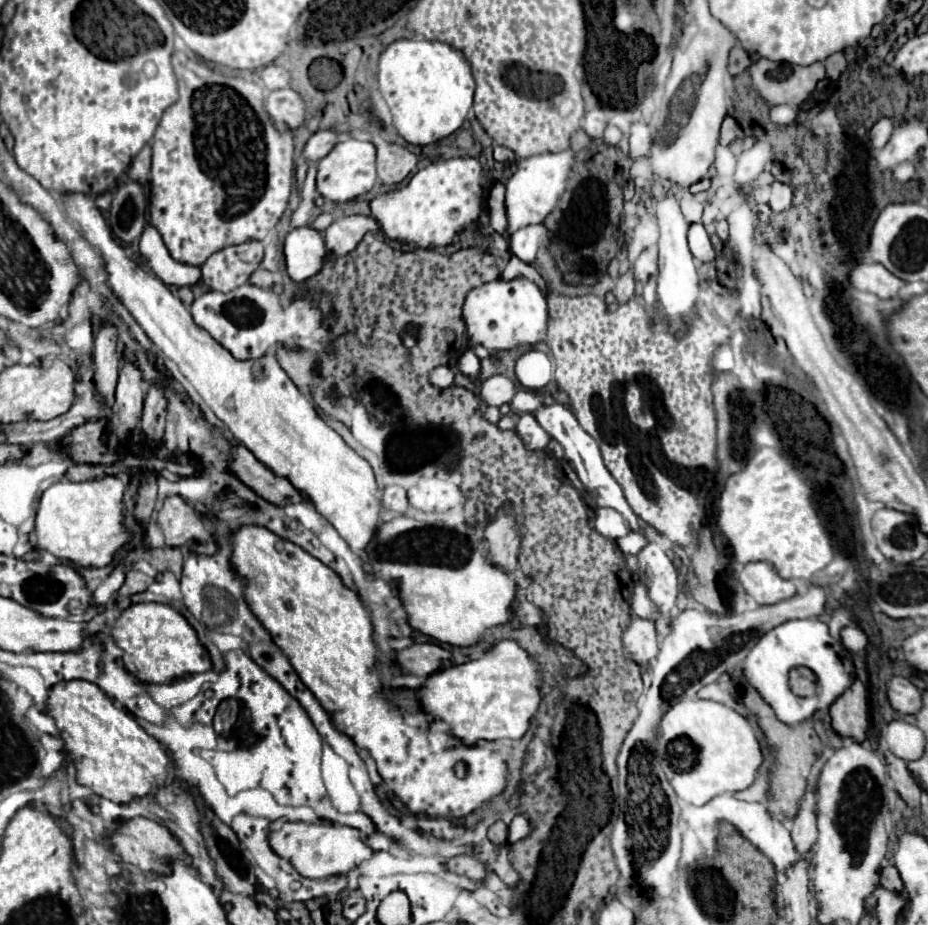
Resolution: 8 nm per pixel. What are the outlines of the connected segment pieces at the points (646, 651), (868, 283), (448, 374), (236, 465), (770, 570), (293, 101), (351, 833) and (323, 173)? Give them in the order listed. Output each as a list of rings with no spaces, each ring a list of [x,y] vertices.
[[[633,615],[631,625],[627,627],[627,631],[623,633],[623,645],[627,655],[639,663],[639,665],[649,665],[653,655],[659,649],[659,641],[655,635],[655,627],[651,621],[643,621],[639,617]]]
[[[861,263],[851,271],[851,285],[877,295],[879,299],[893,299],[905,281],[897,279],[877,263]]]
[[[435,367],[429,375],[431,383],[439,389],[447,389],[453,385],[453,377],[455,377],[455,371],[451,367]]]
[[[231,445],[233,447],[233,461],[231,461],[231,471],[245,483],[249,485],[257,495],[263,499],[283,505],[287,499],[291,501],[303,501],[303,497],[293,489],[293,485],[287,479],[281,479],[273,475],[263,463],[259,463],[251,451],[247,451],[241,445]]]
[[[767,561],[747,563],[739,573],[739,581],[743,589],[761,605],[777,603],[797,593],[793,581],[783,579]]]
[[[291,87],[271,91],[265,99],[265,111],[269,113],[271,121],[279,131],[285,131],[285,129],[297,131],[303,125],[307,115],[303,97]]]
[[[283,823],[279,831],[271,831],[269,845],[279,857],[287,859],[303,877],[309,879],[347,875],[363,861],[373,857],[373,849],[361,839],[361,833],[357,829],[337,823]]]
[[[349,139],[347,143],[337,143],[333,151],[319,161],[317,169],[319,169],[317,171],[317,191],[327,201],[345,203],[355,197],[361,197],[367,191],[371,191],[377,181],[375,145],[369,141],[355,141],[355,139]]]

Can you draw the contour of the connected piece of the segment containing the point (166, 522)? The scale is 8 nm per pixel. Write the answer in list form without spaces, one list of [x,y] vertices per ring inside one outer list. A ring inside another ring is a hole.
[[[167,497],[157,513],[157,523],[169,547],[189,547],[193,553],[215,555],[217,543],[213,533],[205,527],[197,509],[183,497]]]

